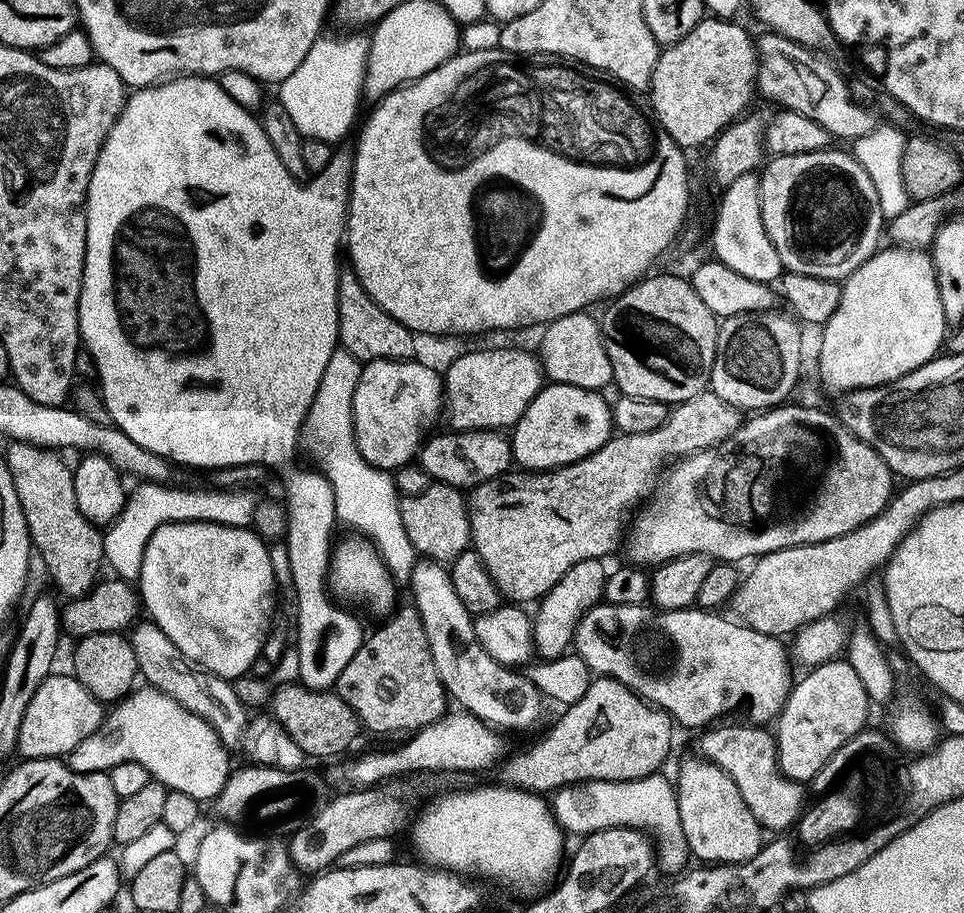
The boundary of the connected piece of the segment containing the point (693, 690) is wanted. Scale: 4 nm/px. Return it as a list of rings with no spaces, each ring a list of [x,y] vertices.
[[[603,602],[589,608],[583,616],[580,617],[578,626],[576,627],[576,638],[574,641],[574,652],[577,656],[586,662],[586,666],[592,674],[596,676],[609,676],[618,682],[622,682],[634,694],[638,694],[649,704],[655,705],[656,708],[661,708],[662,711],[668,713],[677,725],[680,724],[684,728],[696,728],[695,730],[703,729],[705,726],[712,726],[717,723],[727,712],[732,712],[735,708],[744,707],[748,711],[747,719],[757,726],[767,725],[769,722],[775,721],[780,715],[780,711],[784,708],[786,698],[792,692],[794,683],[794,675],[792,676],[793,665],[790,663],[790,652],[786,647],[783,639],[775,636],[767,636],[758,630],[749,628],[746,624],[741,624],[735,619],[727,620],[726,617],[720,616],[719,611],[705,610],[698,607],[683,608],[682,610],[666,610],[661,612],[655,606],[648,604],[639,604],[638,606],[614,606],[613,604],[605,604]]]

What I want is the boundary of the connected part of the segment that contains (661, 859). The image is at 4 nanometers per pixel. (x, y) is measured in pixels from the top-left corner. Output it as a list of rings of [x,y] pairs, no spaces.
[[[652,773],[636,780],[592,780],[583,788],[588,797],[584,799],[582,789],[564,785],[557,789],[550,800],[552,815],[565,833],[585,836],[600,829],[630,828],[645,831],[656,839],[656,866],[666,874],[681,873],[690,860],[688,843],[682,833],[681,815],[675,787],[664,776]]]

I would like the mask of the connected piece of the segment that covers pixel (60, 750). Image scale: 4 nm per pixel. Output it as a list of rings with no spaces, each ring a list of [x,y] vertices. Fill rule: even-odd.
[[[71,674],[48,676],[42,682],[42,686],[38,686],[38,690],[34,690],[34,698],[30,698],[30,706],[26,706],[26,715],[22,717],[22,730],[18,734],[18,742],[16,743],[19,755],[26,760],[64,758],[84,738],[90,737],[90,734],[99,730],[105,717],[105,705],[96,700],[94,694],[90,694],[90,690],[86,690],[86,686],[82,686],[82,682],[78,682],[75,676]]]

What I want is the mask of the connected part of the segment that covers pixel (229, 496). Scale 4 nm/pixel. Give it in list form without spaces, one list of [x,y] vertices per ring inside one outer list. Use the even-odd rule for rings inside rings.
[[[143,482],[137,483],[135,485],[137,488],[131,489],[130,495],[127,497],[126,503],[124,505],[124,510],[120,517],[114,521],[113,524],[107,525],[106,531],[103,533],[104,538],[104,558],[107,564],[107,567],[112,567],[117,577],[124,581],[135,581],[138,576],[138,566],[142,562],[144,557],[144,551],[146,546],[150,542],[150,538],[154,534],[154,530],[158,530],[163,524],[177,524],[178,522],[214,522],[215,524],[221,524],[222,526],[234,526],[235,528],[246,528],[253,523],[254,517],[258,511],[258,501],[256,502],[255,498],[251,491],[224,491],[222,489],[211,488],[209,486],[202,486],[202,488],[180,488],[181,486],[169,486],[166,484],[145,484]]]

